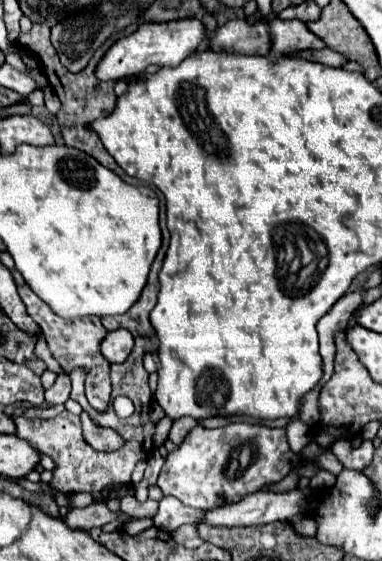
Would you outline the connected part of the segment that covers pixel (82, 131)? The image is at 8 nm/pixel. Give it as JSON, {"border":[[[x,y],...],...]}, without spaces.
{"border":[[[33,26],[31,32],[29,32],[29,34],[21,34],[17,42],[19,42],[19,46],[27,46],[27,48],[31,48],[35,54],[39,54],[39,58],[41,58],[41,68],[43,68],[43,72],[45,72],[51,88],[57,92],[57,96],[59,96],[59,100],[61,100],[61,110],[57,112],[57,122],[59,122],[59,126],[61,126],[61,134],[63,134],[65,144],[67,144],[67,146],[73,146],[73,148],[77,148],[77,150],[83,150],[83,152],[87,152],[87,154],[91,154],[91,156],[95,156],[95,158],[97,158],[105,168],[109,168],[109,170],[119,168],[119,164],[113,160],[113,156],[111,156],[111,154],[105,150],[105,146],[101,144],[97,132],[91,128],[91,124],[93,124],[97,118],[109,116],[109,114],[113,112],[113,108],[115,108],[115,102],[117,102],[117,96],[115,96],[115,92],[113,92],[115,82],[111,82],[111,80],[109,80],[109,82],[103,82],[103,80],[99,80],[99,78],[95,76],[95,68],[97,68],[99,60],[103,58],[103,50],[101,50],[101,52],[99,52],[99,50],[95,52],[95,56],[93,56],[93,60],[89,62],[89,66],[85,66],[81,72],[73,74],[73,72],[69,72],[69,70],[61,64],[57,50],[55,50],[51,43],[51,38],[49,38],[49,28],[47,28],[47,26]]]}

